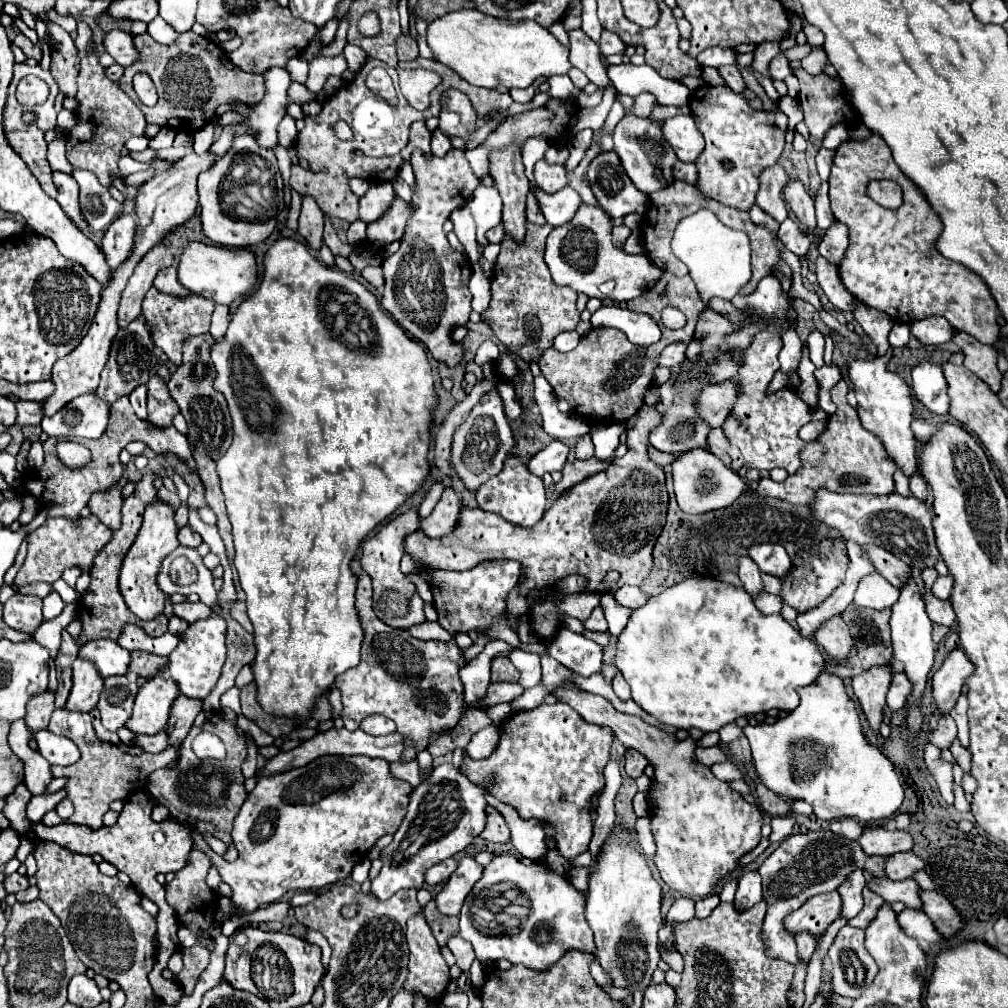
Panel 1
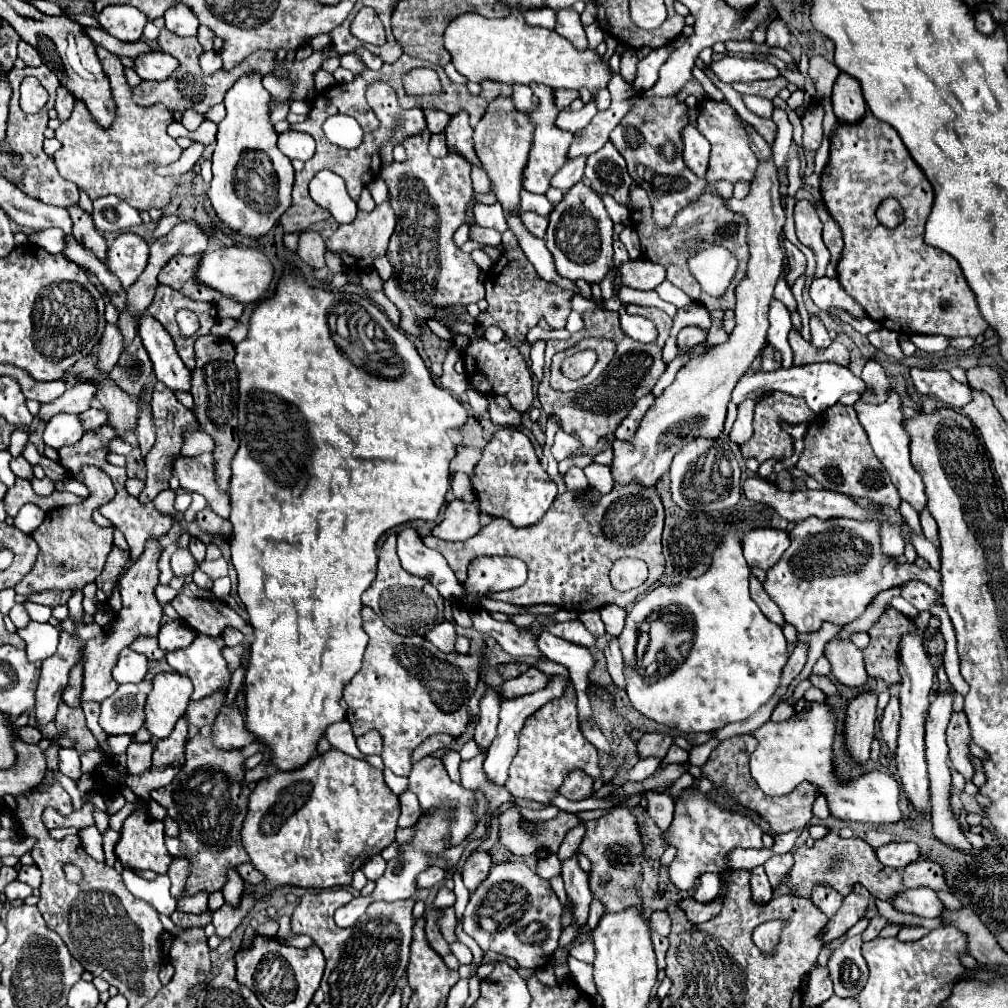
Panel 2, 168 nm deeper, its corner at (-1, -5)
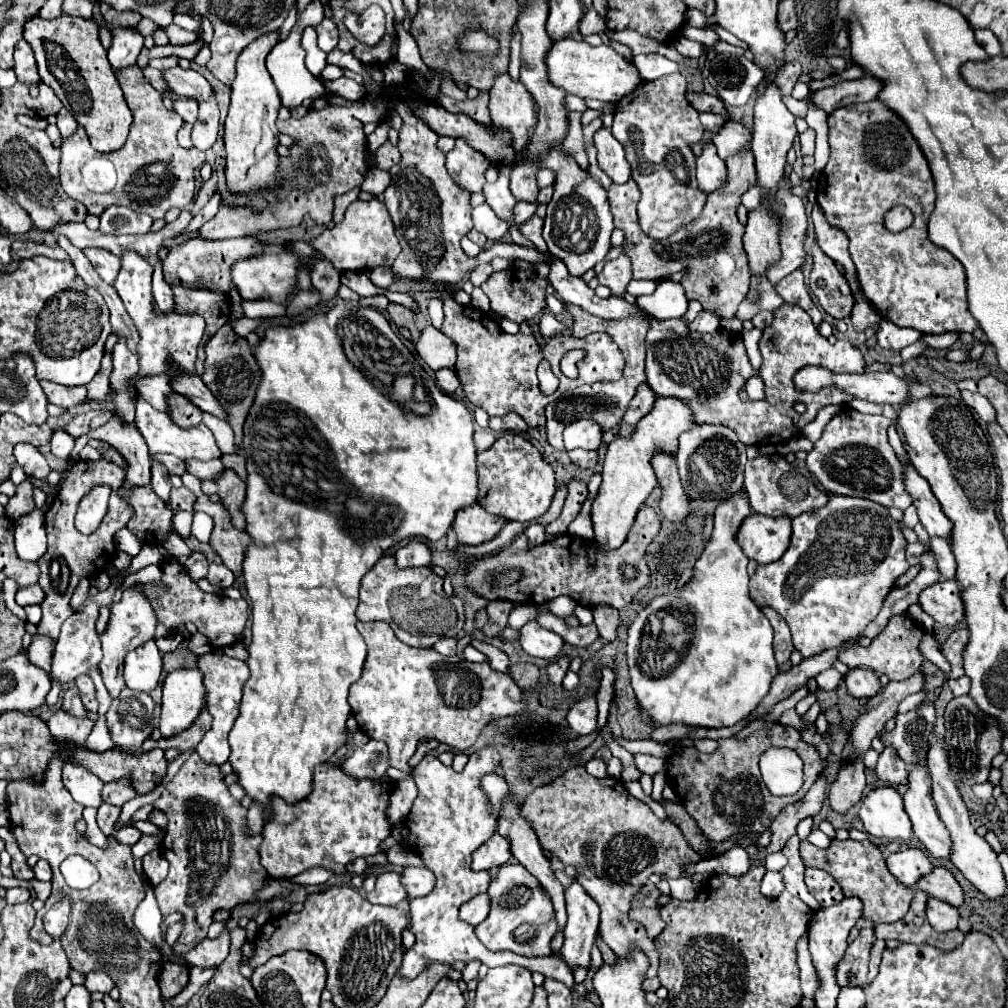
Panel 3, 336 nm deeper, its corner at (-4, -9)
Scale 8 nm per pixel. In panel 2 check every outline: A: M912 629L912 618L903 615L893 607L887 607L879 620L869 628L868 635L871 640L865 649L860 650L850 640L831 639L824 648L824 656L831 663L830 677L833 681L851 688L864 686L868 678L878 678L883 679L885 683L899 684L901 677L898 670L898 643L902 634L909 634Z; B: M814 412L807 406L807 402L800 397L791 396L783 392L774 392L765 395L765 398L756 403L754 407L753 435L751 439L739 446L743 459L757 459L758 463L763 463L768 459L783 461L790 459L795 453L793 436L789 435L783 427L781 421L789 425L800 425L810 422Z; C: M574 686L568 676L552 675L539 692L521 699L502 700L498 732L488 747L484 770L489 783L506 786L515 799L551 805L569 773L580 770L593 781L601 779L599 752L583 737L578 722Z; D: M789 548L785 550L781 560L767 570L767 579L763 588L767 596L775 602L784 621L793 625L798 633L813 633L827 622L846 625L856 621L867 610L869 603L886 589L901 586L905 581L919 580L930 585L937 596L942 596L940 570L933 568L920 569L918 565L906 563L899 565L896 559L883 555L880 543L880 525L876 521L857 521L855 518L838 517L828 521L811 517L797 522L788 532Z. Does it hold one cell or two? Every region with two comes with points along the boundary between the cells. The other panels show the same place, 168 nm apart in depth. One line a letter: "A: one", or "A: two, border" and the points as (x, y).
A: two, border (862, 650), (863, 666), (868, 677)
B: one
C: two, border (570, 684), (562, 696), (543, 704), (524, 723), (516, 752), (508, 766), (506, 785)
D: one

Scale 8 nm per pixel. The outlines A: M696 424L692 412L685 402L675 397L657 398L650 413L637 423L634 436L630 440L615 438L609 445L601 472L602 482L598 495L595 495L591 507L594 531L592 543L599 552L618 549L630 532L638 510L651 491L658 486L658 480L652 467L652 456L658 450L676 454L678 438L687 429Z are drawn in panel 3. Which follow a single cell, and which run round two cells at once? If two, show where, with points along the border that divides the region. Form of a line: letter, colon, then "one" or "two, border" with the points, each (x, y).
A: one

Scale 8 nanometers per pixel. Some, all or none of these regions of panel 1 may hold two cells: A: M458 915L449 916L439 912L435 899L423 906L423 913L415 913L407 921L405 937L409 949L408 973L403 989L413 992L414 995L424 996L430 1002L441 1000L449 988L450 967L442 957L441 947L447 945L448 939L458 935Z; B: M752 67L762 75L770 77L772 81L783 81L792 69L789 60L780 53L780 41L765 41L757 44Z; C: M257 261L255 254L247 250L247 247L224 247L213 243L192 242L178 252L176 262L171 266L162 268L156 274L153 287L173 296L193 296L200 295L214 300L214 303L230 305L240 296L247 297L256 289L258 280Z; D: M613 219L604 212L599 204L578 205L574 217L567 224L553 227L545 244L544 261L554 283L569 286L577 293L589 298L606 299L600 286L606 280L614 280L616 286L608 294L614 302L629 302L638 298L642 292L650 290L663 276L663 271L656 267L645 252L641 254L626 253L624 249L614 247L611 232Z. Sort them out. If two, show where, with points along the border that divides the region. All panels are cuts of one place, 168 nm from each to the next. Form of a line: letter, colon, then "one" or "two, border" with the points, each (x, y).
A: two, border (423, 913), (433, 937), (441, 946)
B: two, border (779, 53), (766, 66), (769, 76)
C: two, border (176, 262), (177, 279), (194, 294)
D: one

